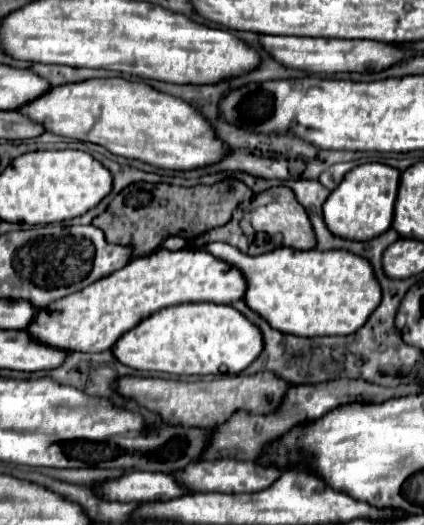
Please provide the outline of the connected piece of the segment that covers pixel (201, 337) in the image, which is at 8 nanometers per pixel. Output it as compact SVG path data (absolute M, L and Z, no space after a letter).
M186 303L162 309L162 313L154 313L152 317L144 319L130 333L120 337L112 351L118 361L138 371L162 371L172 375L234 375L244 371L260 357L264 351L264 337L262 331L232 305Z

